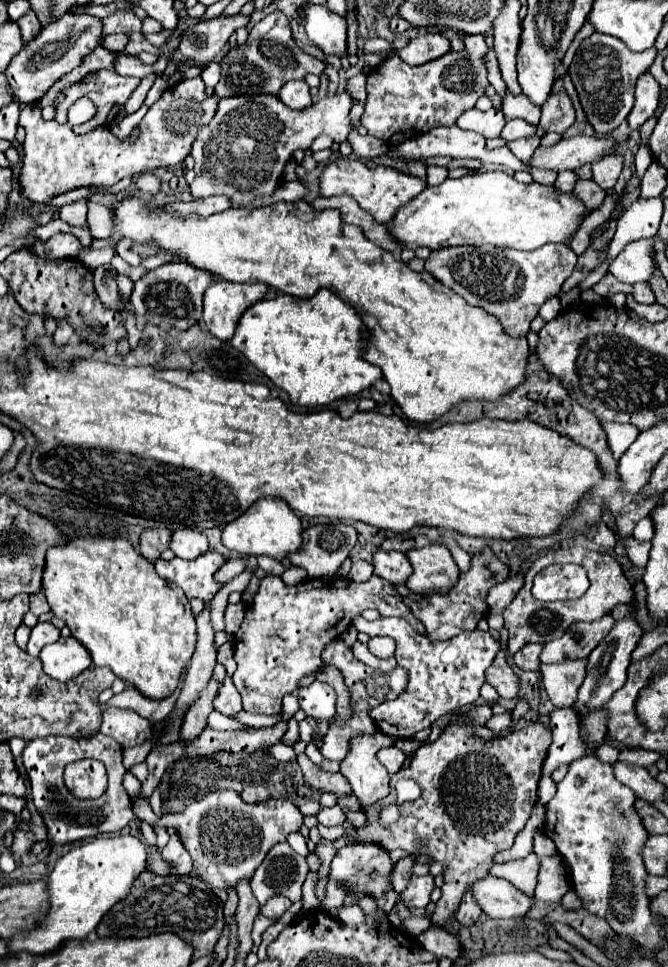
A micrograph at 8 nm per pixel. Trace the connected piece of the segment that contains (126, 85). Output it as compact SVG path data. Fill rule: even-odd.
M99 70L95 78L89 78L85 82L77 82L73 86L69 86L67 90L63 90L59 96L69 96L69 98L61 98L55 106L57 106L57 116L55 120L65 124L67 122L67 110L69 106L79 100L81 96L87 96L95 106L97 106L97 114L81 124L81 126L73 126L75 134L85 134L97 126L105 126L107 124L107 114L115 104L123 104L127 102L127 98L131 96L131 92L137 88L137 80L139 78L131 78L131 76L119 76L115 70Z

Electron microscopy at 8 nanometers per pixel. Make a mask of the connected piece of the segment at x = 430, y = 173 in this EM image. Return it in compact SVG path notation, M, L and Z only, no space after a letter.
M427 166L427 184L429 186L437 186L443 180L447 180L449 176L449 168L445 166Z

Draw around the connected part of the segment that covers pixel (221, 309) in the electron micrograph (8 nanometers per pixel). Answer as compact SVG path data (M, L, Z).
M217 280L207 288L203 300L203 322L211 334L221 340L229 340L235 334L239 318L249 310L257 300L263 300L267 286L257 284L235 284L227 280Z

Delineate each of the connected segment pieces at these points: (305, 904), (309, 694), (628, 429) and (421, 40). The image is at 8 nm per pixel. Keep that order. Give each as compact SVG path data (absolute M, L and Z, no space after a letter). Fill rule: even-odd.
M309 871L307 874L307 877L305 879L305 882L302 886L302 908L305 910L313 910L319 907L320 902L316 897L315 894L315 884L317 883L317 880L319 879L319 876L317 872Z
M313 682L299 690L299 706L307 716L331 720L336 714L336 692L327 684Z
M607 422L603 426L605 426L607 438L609 438L613 456L619 460L621 454L631 446L631 442L635 442L635 438L639 436L639 430L635 430L635 426L631 426L631 424L617 424L617 422Z
M425 34L425 36L413 38L405 48L397 50L397 56L411 66L421 66L447 52L449 52L447 38L443 38L441 34Z

